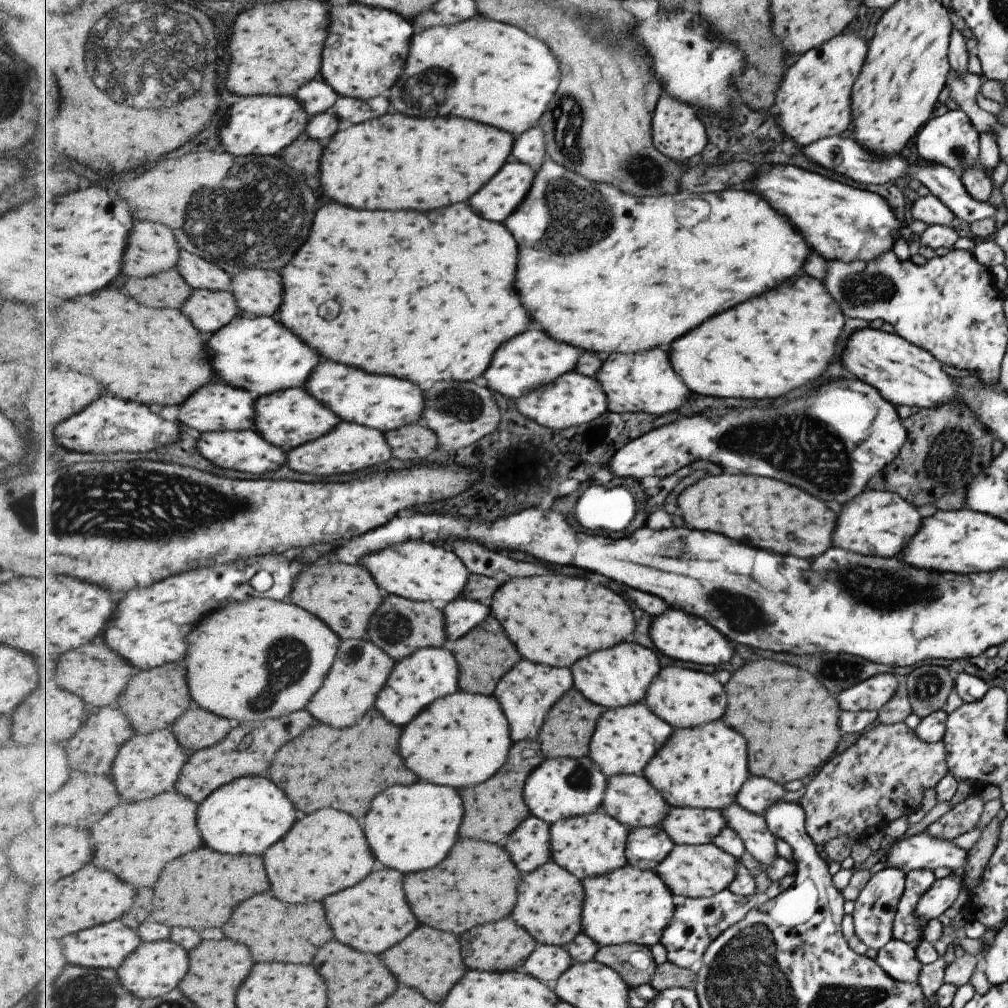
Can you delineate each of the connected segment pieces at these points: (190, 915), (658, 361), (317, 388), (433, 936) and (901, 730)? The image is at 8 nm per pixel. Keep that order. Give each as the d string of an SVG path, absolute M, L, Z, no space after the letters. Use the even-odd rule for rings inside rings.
M208 846L186 854L184 858L172 862L162 874L156 886L156 910L154 920L170 926L192 926L196 930L224 926L234 908L260 892L270 888L270 878L266 870L266 862L262 856L228 856L220 854ZM196 874L200 884L200 914L198 914L198 888L196 888Z
M654 348L638 354L613 354L595 376L607 392L612 412L647 412L664 416L686 408L692 390L672 366L670 354L664 348Z
M324 360L320 364L320 370L312 374L312 378L306 384L306 390L310 390L314 398L320 398L320 402L324 402L328 408L336 410L336 414L342 420L378 428L384 433L422 422L424 408L426 408L426 398L424 398L422 388L408 380L400 380L392 376L378 376L362 368L352 368L352 366L328 362L328 360Z
M420 926L412 936L408 936L400 946L394 946L392 950L382 954L384 962L392 966L392 972L400 978L402 984L408 984L422 994L428 994L432 1002L444 1002L448 992L465 977L468 966L462 958L462 944L460 936L444 930L436 930L432 926Z
M904 721L893 725L879 723L876 724L876 728L865 730L855 744L841 754L836 754L818 774L815 774L808 785L803 787L802 803L808 836L817 847L822 848L837 836L852 835L856 843L866 841L870 826L884 831L892 820L912 814L921 808L924 790L934 788L937 782L949 774L946 757L947 750L942 740L937 743L921 741L915 730L908 728Z

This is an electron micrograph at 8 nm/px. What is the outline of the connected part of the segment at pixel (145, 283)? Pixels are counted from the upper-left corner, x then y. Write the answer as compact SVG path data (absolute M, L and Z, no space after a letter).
M178 268L146 278L130 278L126 284L130 296L154 308L181 309L193 290Z

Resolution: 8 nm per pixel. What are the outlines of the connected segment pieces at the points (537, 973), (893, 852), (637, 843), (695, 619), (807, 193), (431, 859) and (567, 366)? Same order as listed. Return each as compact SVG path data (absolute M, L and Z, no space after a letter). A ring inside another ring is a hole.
M540 944L521 969L544 982L559 980L576 964L567 947Z
M926 833L904 835L894 841L889 853L884 857L885 868L900 869L906 874L911 870L934 870L938 866L956 870L967 858L967 853L951 841L932 838Z
M663 826L633 829L627 844L629 864L640 870L657 870L672 854L676 845Z
M668 609L657 616L651 626L652 638L659 650L670 658L704 664L704 666L722 666L734 658L734 646L711 622L705 618L688 613L680 609Z
M798 165L765 166L760 168L760 174L755 180L756 188L752 190L772 202L776 210L782 210L782 214L786 214L790 222L804 234L808 246L812 246L826 261L834 258L846 262L860 259L868 262L887 253L887 250L893 250L902 224L899 224L893 210L880 195L850 188L844 182Z
M418 782L414 786L394 786L392 790L386 790L384 794L380 794L380 798L376 798L376 802L372 804L372 814L368 814L366 818L366 830L368 830L368 840L372 842L372 848L376 850L376 856L382 860L380 866L390 866L390 868L398 868L404 874L408 872L420 872L420 870L430 870L430 866L438 866L440 862L444 862L454 844L460 838L460 828L464 822L463 795L458 794L458 790L448 788L448 786L438 786L438 784L426 784L426 782Z
M528 330L520 336L516 336L512 342L506 342L492 360L492 366L488 370L488 380L492 390L518 400L536 389L549 385L551 382L563 377L567 372L577 370L580 357L583 356L581 349L570 344L562 344L548 336L542 330Z

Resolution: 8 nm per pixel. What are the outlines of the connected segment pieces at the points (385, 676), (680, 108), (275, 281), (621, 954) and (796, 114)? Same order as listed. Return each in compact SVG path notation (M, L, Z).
M370 640L344 642L335 668L328 675L323 688L315 694L314 700L310 702L310 712L318 720L322 720L330 726L338 726L338 728L354 726L376 704L379 692L387 685L396 663L397 660L392 658L391 654Z
M664 96L660 100L655 112L654 135L656 146L672 160L680 162L701 155L710 142L706 123L698 118L696 110L674 96Z
M260 268L249 269L245 273L233 277L231 288L243 314L246 316L261 317L268 314L268 316L274 317L274 314L284 304L284 280L282 280L280 272Z
M640 943L604 945L595 958L605 965L615 967L631 988L651 983L659 969L652 947Z
M845 32L794 59L780 83L775 105L771 108L771 113L789 139L805 147L852 128L850 94L868 47L853 32Z

